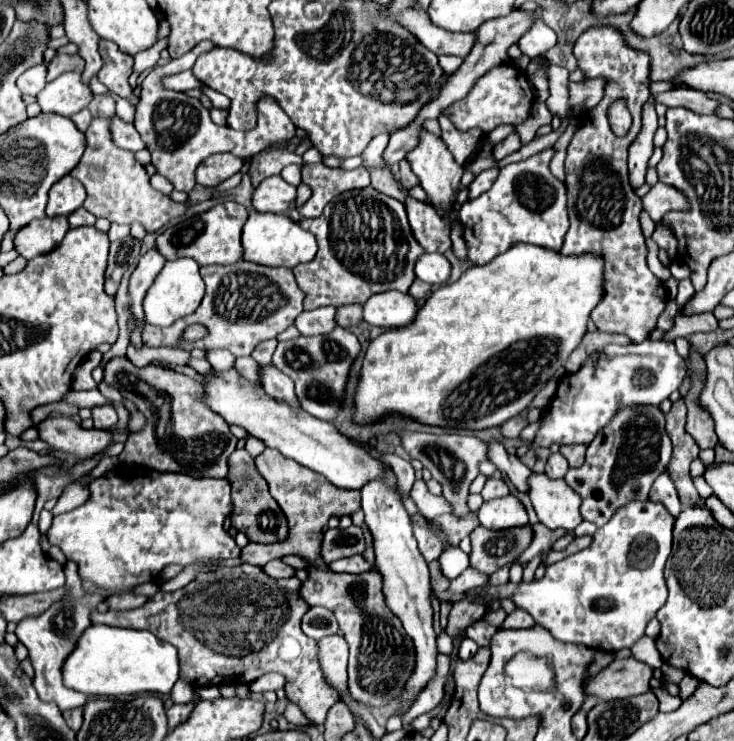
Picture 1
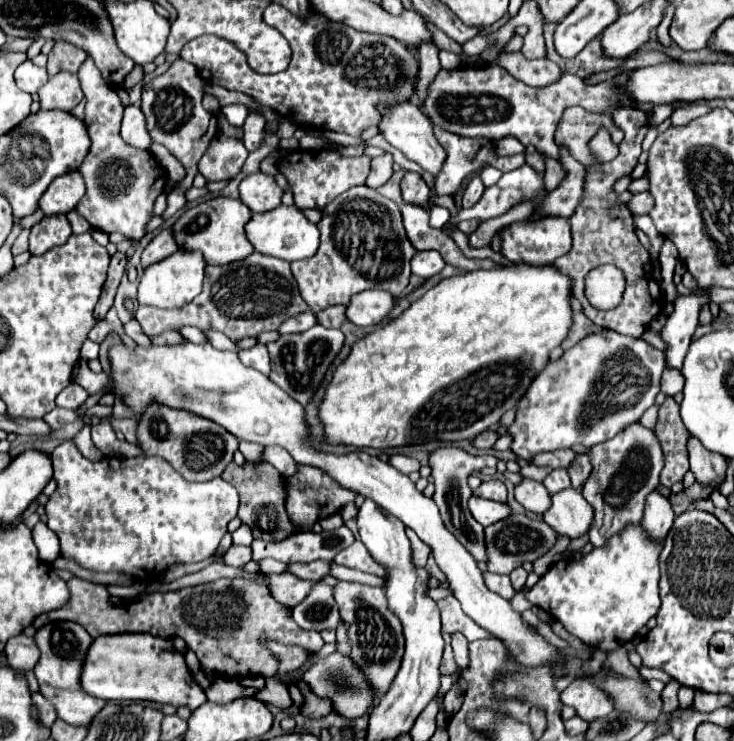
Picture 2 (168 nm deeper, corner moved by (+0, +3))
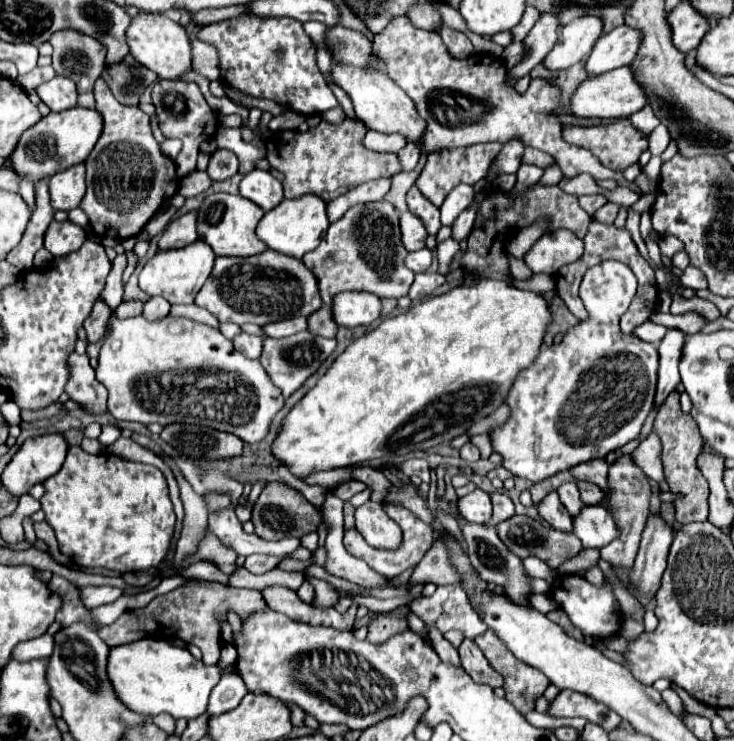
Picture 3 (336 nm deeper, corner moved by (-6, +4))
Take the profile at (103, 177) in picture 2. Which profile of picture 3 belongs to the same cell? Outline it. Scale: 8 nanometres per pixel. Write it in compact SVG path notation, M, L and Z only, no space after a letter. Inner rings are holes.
M104 79L96 81L94 97L96 109L100 109L104 117L104 131L84 161L88 191L80 203L80 209L88 215L98 237L120 237L124 241L142 233L144 225L154 217L154 213L178 191L180 177L174 161L160 151L160 145L152 135L150 117L146 113L142 113L138 107L118 103ZM134 181L138 181L136 187ZM142 181L150 181L148 189ZM140 189L146 193L144 197L138 195Z

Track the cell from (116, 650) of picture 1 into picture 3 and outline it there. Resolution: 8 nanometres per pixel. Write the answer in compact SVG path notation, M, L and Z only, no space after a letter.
M142 639L130 645L120 645L110 651L108 677L120 701L136 713L154 717L168 713L174 719L196 719L206 713L210 691L220 681L218 667L208 667L194 659L186 649L162 639Z

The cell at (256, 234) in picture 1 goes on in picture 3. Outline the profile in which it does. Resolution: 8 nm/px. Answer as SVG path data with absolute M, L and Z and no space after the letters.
M308 193L308 195L298 197L298 199L284 199L280 205L276 205L272 211L268 211L262 217L262 221L258 223L256 235L270 249L302 259L304 253L312 251L320 243L328 225L330 225L330 221L328 221L328 215L326 215L326 201L318 195Z

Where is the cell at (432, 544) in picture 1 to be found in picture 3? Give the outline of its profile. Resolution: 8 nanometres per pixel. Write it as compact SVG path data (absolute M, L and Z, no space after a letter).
M384 503L384 509L386 509L386 513L388 513L388 515L400 525L400 529L402 529L402 543L400 543L396 549L376 549L376 547L370 547L370 545L360 537L360 533L358 533L354 527L350 527L350 529L344 531L344 547L346 547L346 551L348 551L350 555L354 555L354 557L366 561L374 571L386 573L386 577L398 577L398 575L404 573L406 569L410 569L410 567L414 567L414 565L420 563L420 559L424 557L424 553L428 551L428 547L434 543L434 535L436 535L436 533L434 533L434 527L432 527L430 523L424 523L424 521L418 519L412 511L408 511L408 509L400 507L400 505L388 505L388 503Z

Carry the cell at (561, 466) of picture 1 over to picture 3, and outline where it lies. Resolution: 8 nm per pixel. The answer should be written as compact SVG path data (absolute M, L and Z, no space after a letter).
M564 483L562 489L558 489L558 495L560 495L560 501L564 503L564 507L568 509L568 513L572 517L576 517L580 513L580 509L584 507L582 501L580 501L580 493L578 493L578 487L574 483Z

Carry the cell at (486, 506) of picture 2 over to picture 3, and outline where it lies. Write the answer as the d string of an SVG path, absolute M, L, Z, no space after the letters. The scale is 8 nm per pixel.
M474 489L466 497L458 499L458 511L462 513L462 517L466 517L466 521L486 523L490 521L490 513L492 513L490 495L484 493L482 489Z

